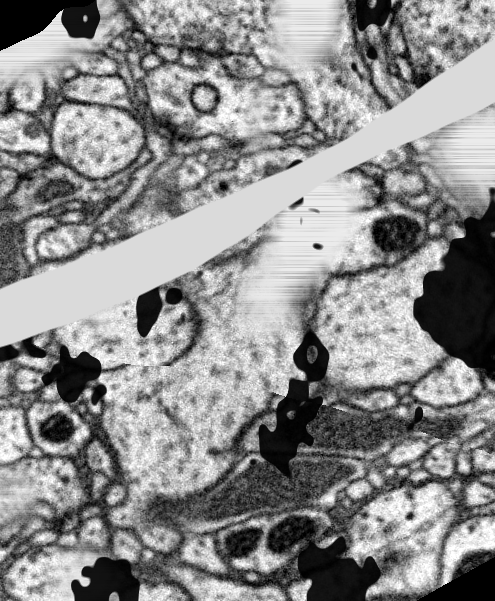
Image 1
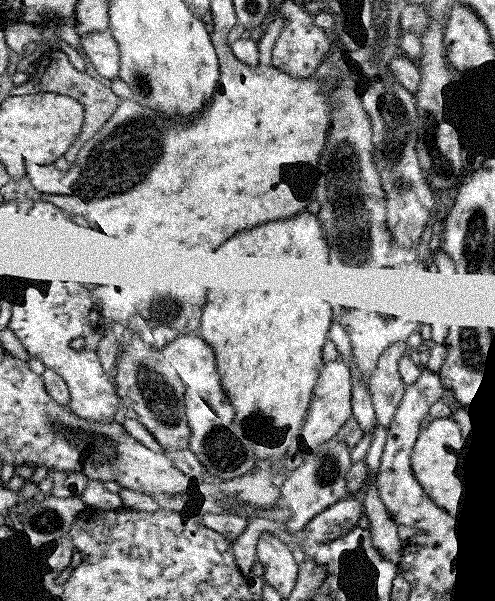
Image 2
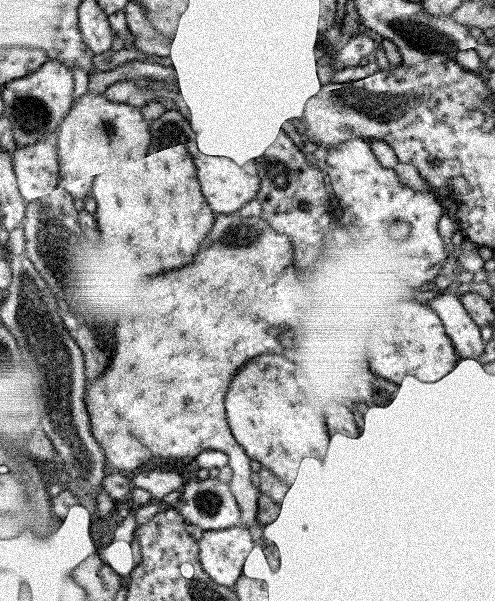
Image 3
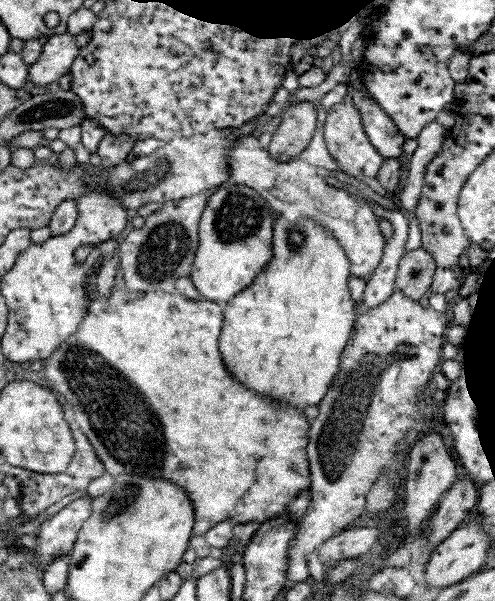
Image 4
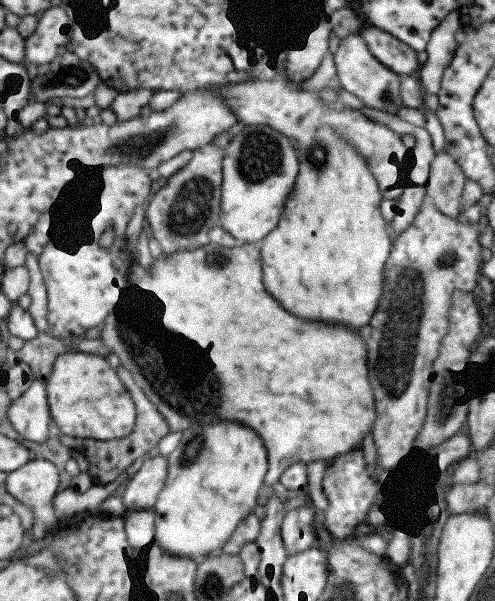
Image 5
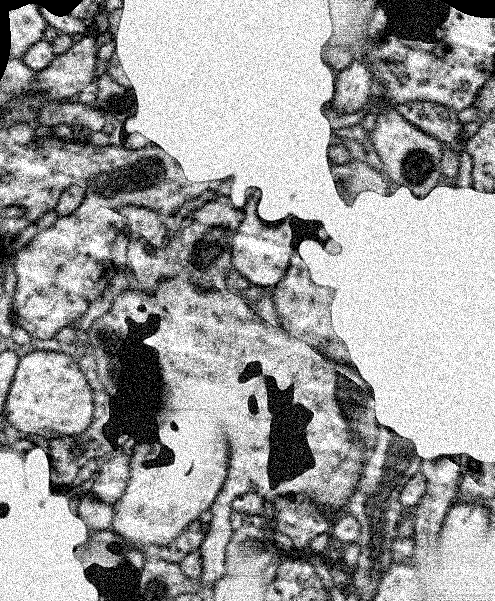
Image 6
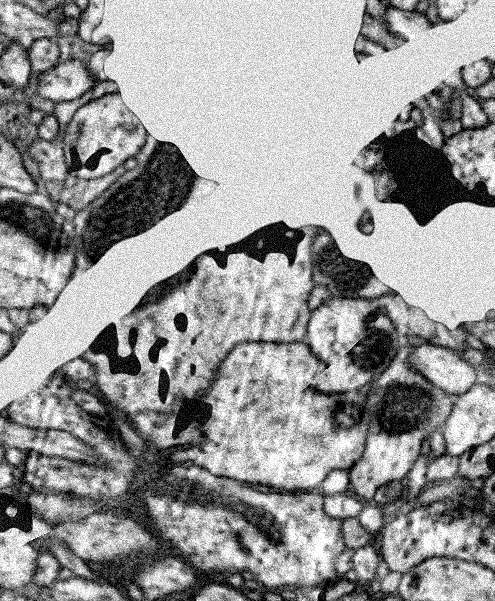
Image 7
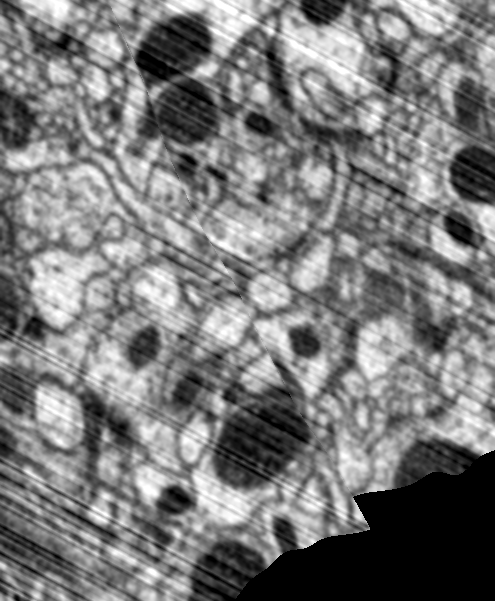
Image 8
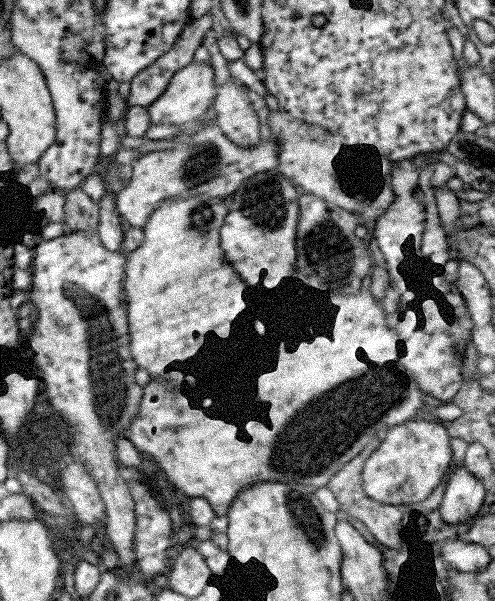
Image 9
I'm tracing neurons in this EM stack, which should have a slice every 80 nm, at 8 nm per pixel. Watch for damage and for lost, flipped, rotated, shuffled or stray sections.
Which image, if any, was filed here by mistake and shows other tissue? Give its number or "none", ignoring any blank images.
8

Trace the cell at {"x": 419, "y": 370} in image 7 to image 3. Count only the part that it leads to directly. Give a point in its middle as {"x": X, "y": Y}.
{"x": 94, "y": 25}

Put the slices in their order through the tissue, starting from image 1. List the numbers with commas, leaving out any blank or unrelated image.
1, 3, 6, 2, 5, 4, 9, 7

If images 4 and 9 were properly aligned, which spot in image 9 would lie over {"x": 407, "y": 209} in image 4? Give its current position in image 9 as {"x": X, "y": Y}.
{"x": 107, "y": 153}

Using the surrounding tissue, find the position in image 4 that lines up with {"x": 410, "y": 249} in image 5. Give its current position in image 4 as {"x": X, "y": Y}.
{"x": 368, "y": 333}

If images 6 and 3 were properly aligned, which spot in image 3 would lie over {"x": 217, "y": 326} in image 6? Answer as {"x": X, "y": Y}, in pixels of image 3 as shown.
{"x": 236, "y": 277}

